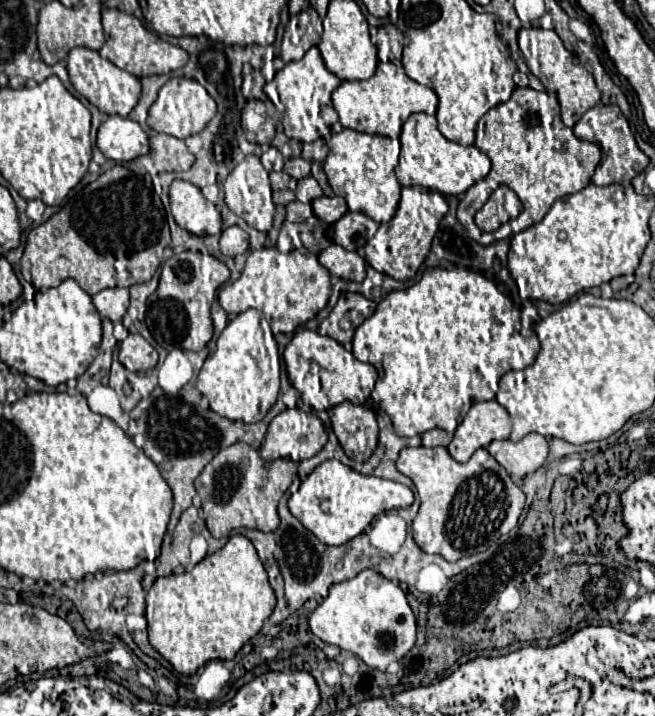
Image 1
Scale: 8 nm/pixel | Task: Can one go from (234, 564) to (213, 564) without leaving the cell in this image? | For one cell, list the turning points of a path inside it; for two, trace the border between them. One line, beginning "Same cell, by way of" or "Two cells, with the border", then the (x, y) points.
Same cell, by way of (224, 563)

